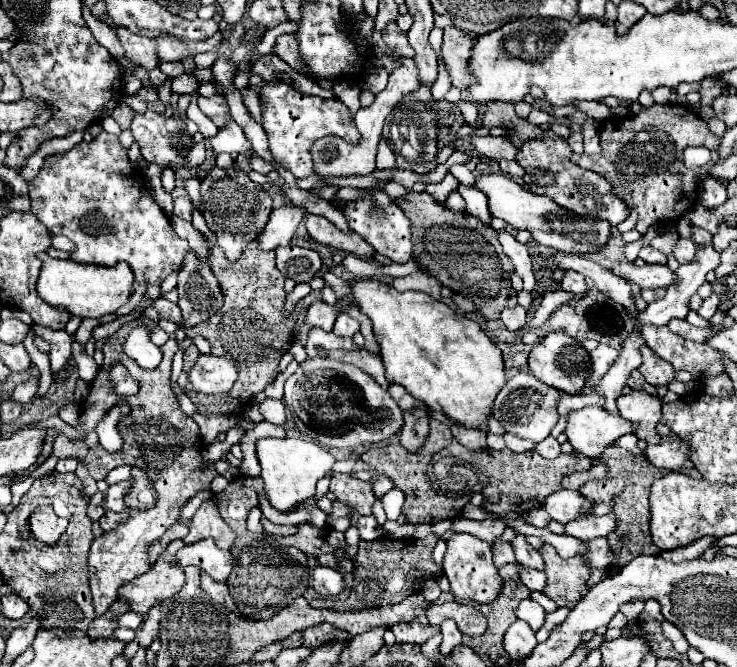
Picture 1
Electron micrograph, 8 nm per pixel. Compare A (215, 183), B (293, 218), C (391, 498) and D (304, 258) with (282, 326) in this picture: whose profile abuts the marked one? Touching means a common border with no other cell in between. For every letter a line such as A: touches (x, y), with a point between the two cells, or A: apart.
A: touches (239, 256)
B: touches (263, 248)
C: apart
D: touches (277, 267)

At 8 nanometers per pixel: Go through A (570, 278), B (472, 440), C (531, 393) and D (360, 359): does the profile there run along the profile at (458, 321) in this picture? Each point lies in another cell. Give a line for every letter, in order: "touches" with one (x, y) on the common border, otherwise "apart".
A: apart
B: touches (471, 427)
C: touches (495, 397)
D: touches (384, 368)

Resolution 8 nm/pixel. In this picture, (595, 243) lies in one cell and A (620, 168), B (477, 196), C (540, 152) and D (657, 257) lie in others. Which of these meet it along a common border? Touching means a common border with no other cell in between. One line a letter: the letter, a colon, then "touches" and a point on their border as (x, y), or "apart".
A: apart
B: touches (487, 200)
C: touches (564, 207)
D: apart

